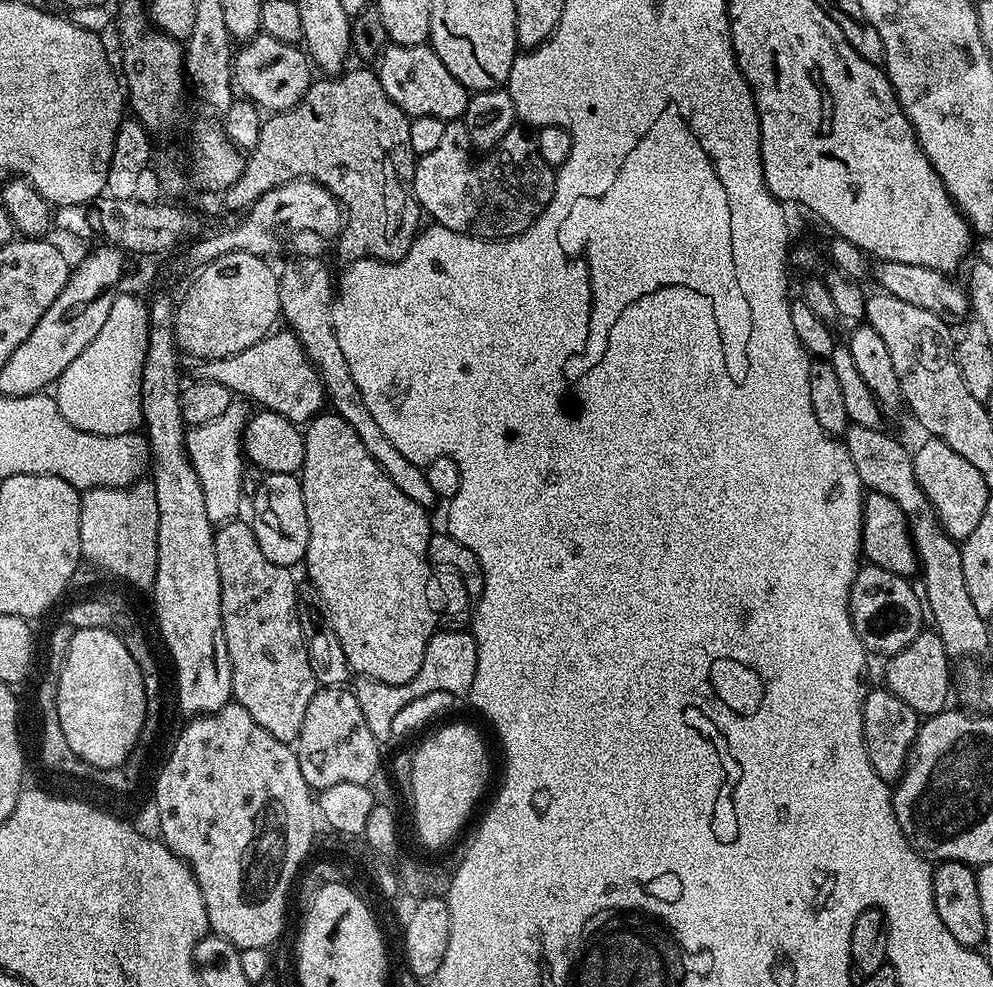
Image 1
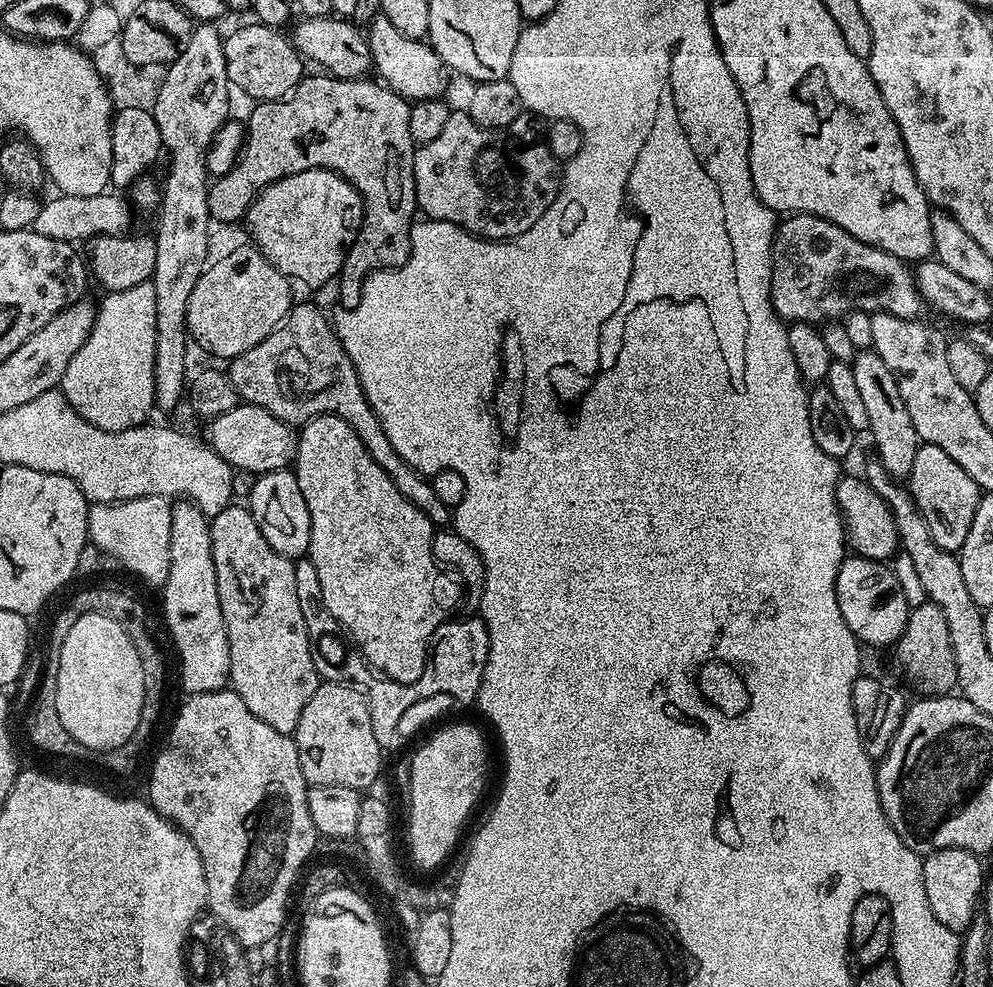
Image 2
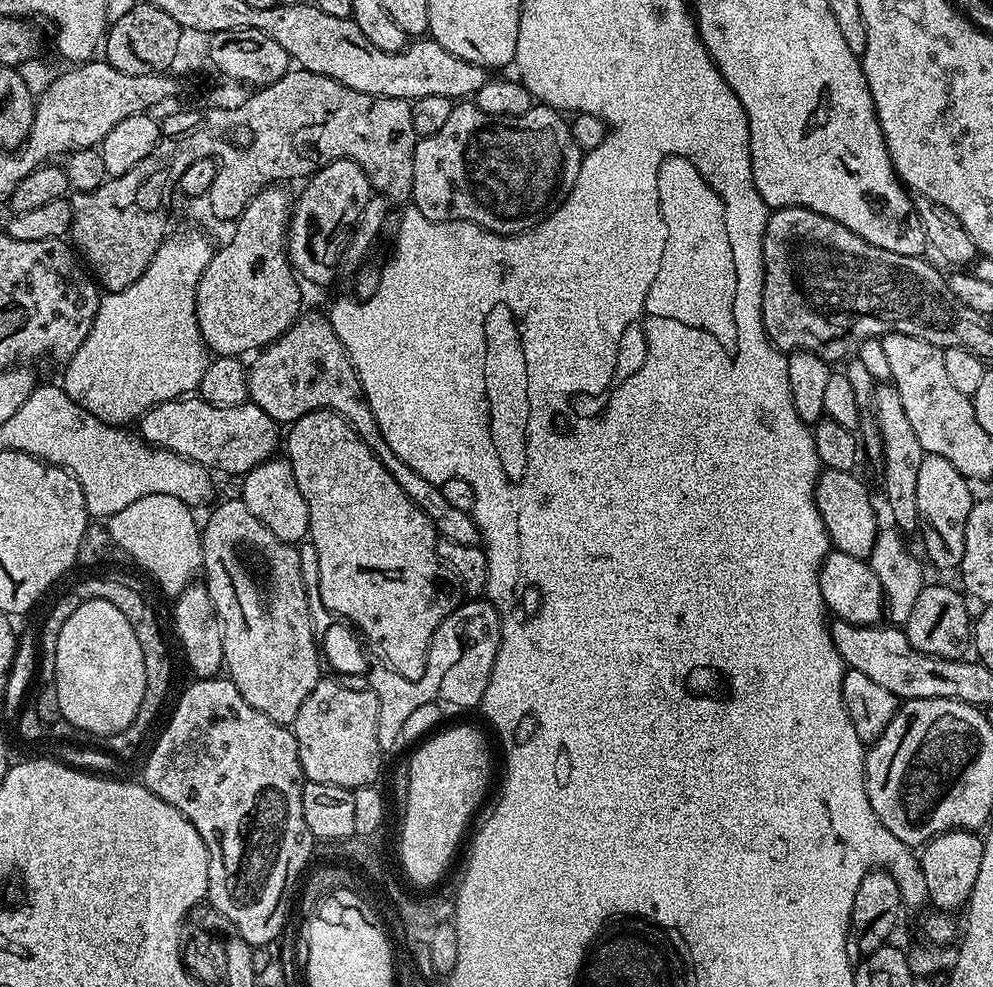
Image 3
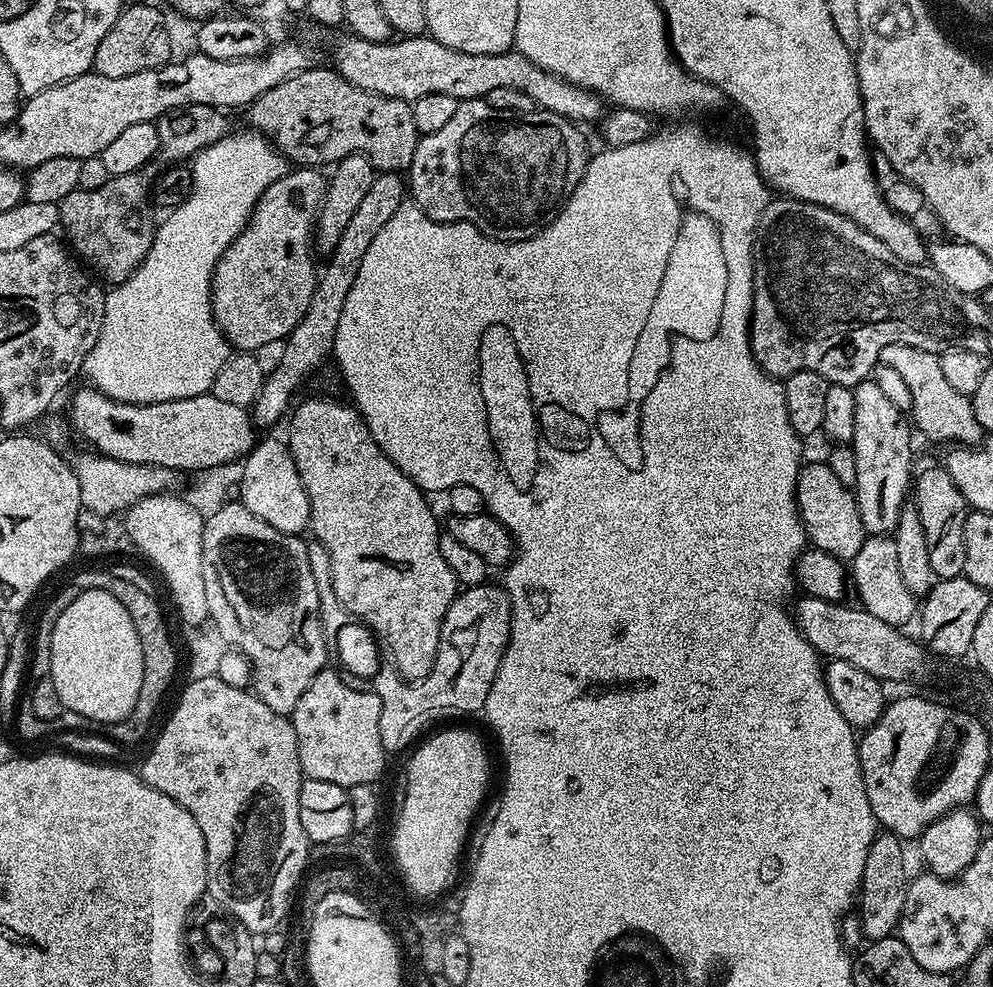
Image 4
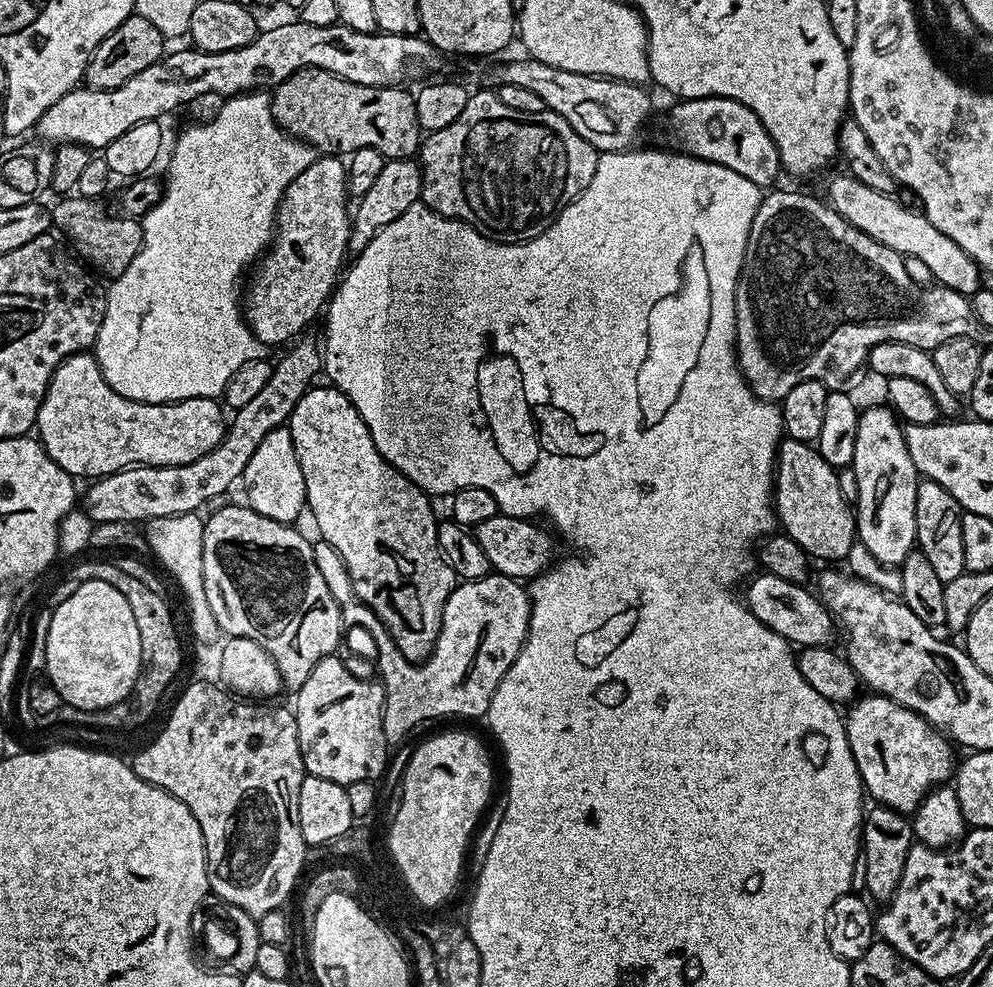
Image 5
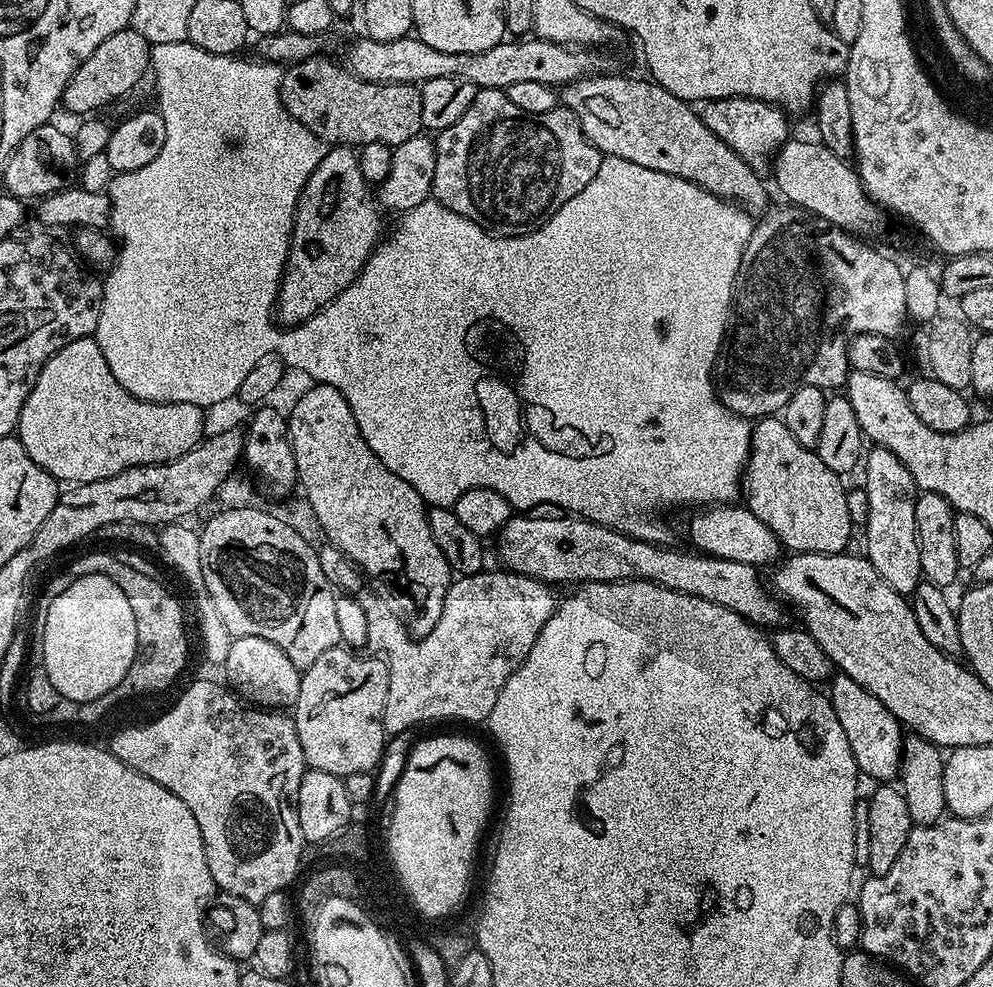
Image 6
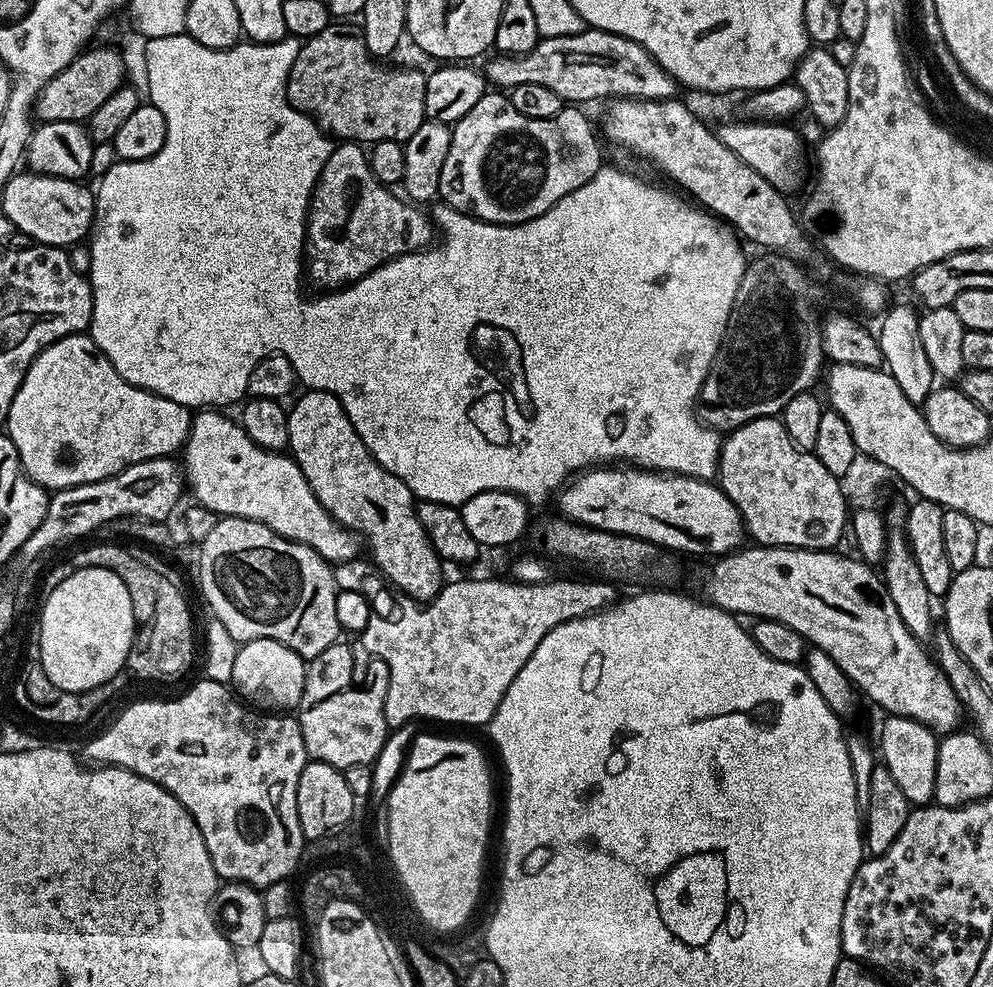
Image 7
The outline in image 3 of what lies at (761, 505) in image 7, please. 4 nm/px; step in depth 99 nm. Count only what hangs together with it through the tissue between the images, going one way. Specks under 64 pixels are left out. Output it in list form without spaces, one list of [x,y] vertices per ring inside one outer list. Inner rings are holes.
[[[824,468],[816,479],[816,505],[826,526],[829,545],[835,551],[850,554],[850,558],[868,560],[874,548],[878,521],[876,508],[868,497],[868,488],[856,475],[855,471],[839,472]]]

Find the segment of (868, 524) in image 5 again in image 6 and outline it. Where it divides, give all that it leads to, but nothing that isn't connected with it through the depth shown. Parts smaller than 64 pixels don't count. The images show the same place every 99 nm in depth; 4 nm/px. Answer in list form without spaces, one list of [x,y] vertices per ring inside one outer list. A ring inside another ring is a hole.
[[[879,446],[871,450],[873,452],[869,456],[867,453],[862,460],[862,487],[869,499],[869,516],[862,525],[864,544],[868,547],[866,558],[874,570],[878,570],[882,582],[886,582],[890,590],[908,598],[922,582],[922,562],[914,522],[918,489],[910,470],[906,470],[906,466],[902,466],[900,459],[890,454],[890,450]]]

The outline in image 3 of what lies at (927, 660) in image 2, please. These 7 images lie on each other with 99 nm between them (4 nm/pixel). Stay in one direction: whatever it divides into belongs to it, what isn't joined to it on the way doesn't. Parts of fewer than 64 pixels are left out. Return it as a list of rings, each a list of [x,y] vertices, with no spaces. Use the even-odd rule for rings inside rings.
[[[925,583],[914,605],[914,610],[910,613],[910,618],[902,625],[902,631],[908,635],[910,646],[922,650],[928,656],[937,656],[947,660],[961,659],[967,653],[964,652],[967,648],[969,651],[970,641],[974,636],[974,624],[970,616],[968,620],[968,608],[964,605],[964,600],[966,601],[965,593],[959,587],[956,588],[951,588],[948,584]]]

